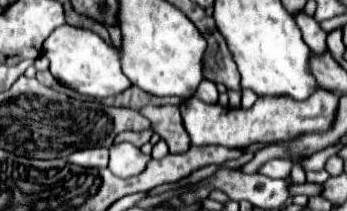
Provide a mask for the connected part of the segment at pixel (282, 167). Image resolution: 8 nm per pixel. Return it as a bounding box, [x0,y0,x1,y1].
[258,160,292,178]

